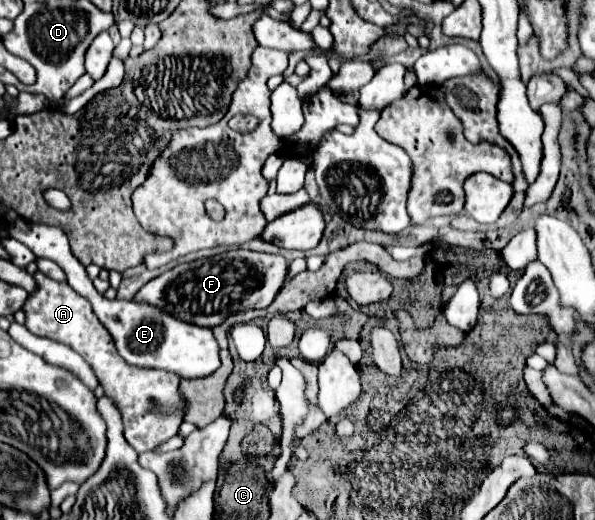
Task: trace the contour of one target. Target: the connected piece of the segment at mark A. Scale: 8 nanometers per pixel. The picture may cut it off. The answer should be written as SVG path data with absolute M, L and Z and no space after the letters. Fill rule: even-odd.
M39 271L33 277L37 281L37 287L23 305L25 327L39 337L47 337L63 345L69 345L91 365L105 395L121 411L125 425L123 435L137 453L151 451L159 443L171 439L183 421L183 407L185 407L177 391L179 379L175 375L169 375L167 371L127 365L117 355L109 331L105 331L105 327L93 315L93 309L89 307L87 299L81 299L81 295L77 295L67 283L53 281Z

